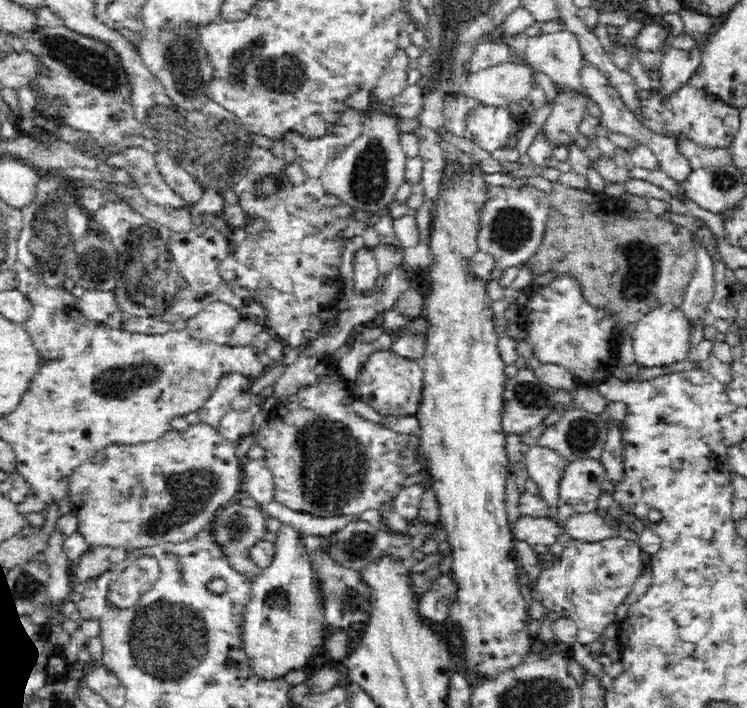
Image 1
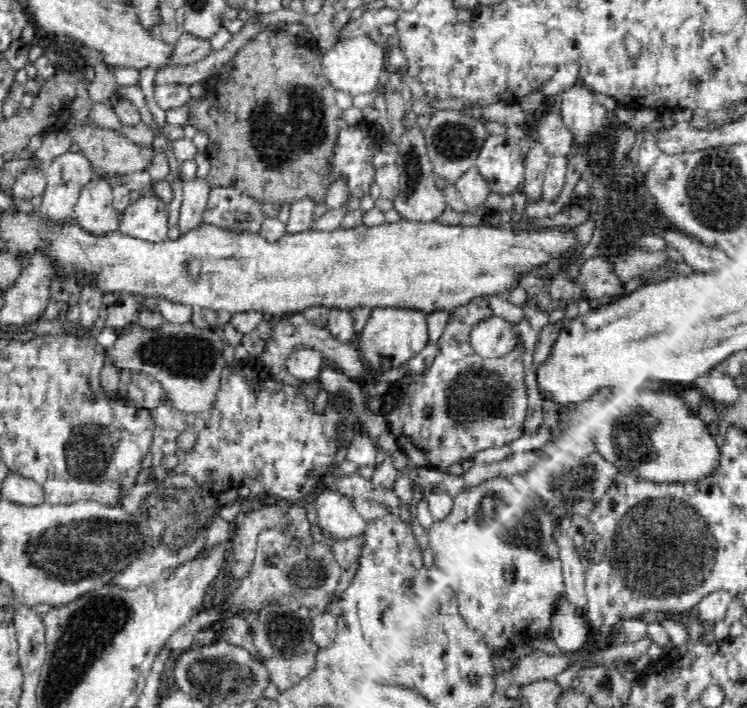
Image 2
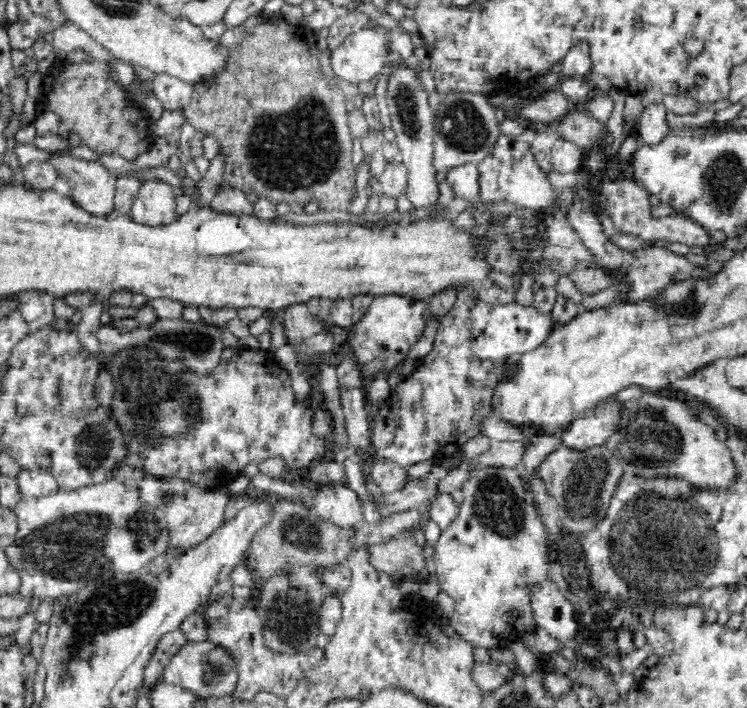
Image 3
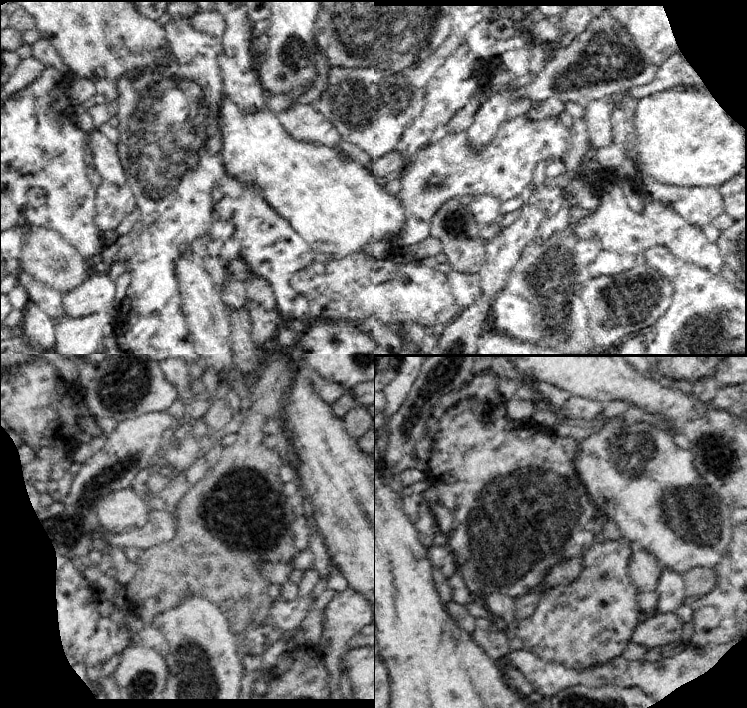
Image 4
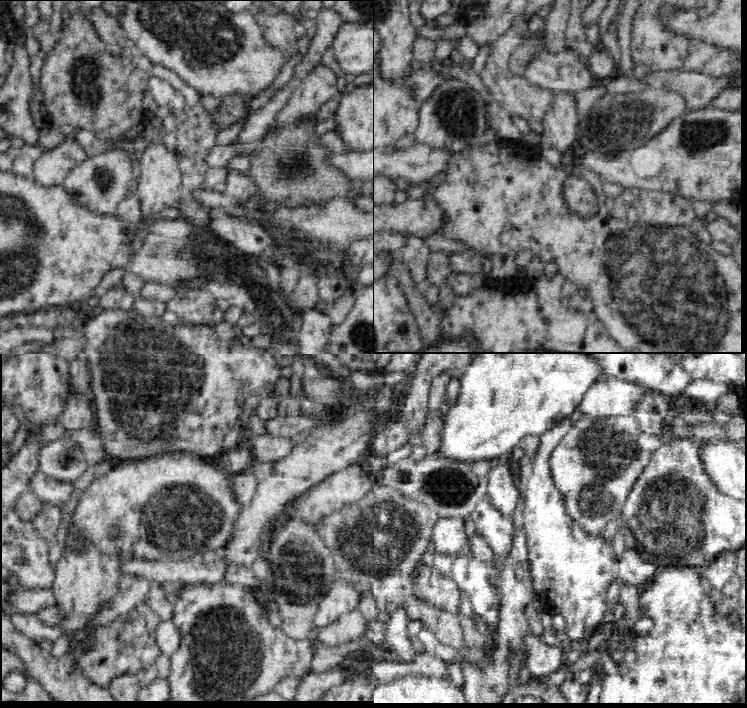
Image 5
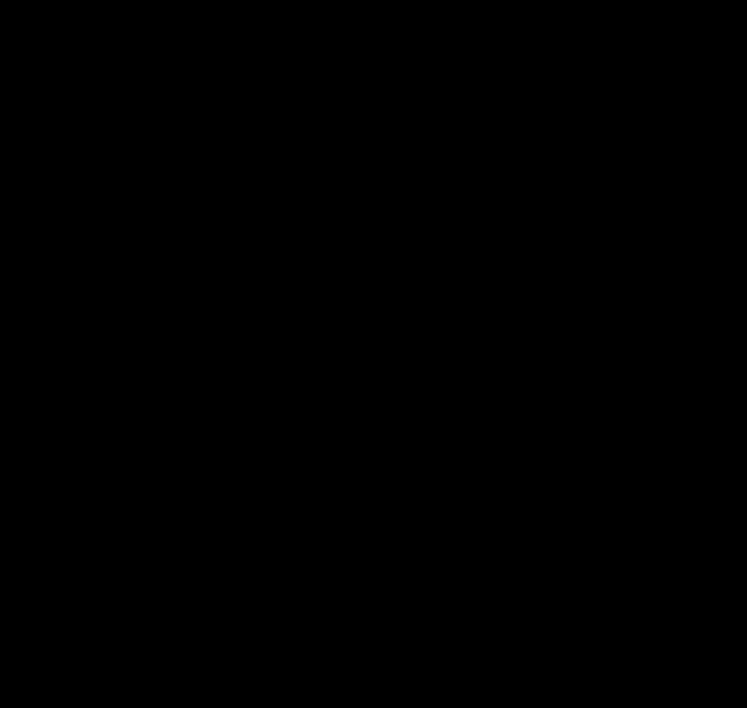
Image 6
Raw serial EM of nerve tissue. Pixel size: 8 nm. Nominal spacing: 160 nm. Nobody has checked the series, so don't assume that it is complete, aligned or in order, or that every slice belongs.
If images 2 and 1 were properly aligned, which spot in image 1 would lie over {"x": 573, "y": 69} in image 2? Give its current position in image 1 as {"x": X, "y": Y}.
{"x": 662, "y": 557}

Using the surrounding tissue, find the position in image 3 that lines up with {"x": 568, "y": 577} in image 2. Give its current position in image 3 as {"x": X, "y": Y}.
{"x": 565, "y": 581}

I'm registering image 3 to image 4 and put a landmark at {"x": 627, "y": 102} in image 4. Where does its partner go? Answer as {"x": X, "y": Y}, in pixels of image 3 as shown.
{"x": 466, "y": 705}

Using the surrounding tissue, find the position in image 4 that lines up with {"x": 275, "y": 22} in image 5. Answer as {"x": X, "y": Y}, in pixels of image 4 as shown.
{"x": 137, "y": 597}

